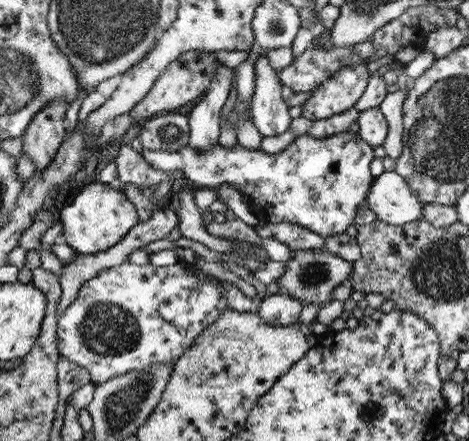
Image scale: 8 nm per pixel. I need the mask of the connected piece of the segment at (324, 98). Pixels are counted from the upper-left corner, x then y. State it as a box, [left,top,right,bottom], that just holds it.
[300,63,369,121]

